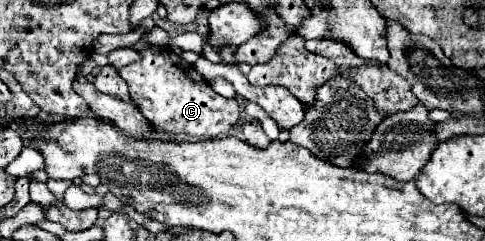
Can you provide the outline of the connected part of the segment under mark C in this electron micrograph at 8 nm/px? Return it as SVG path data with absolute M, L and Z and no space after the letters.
M151 46L141 52L143 58L139 62L127 64L121 68L121 78L129 84L129 94L133 96L135 104L139 106L141 114L157 126L161 132L173 132L173 134L189 134L193 138L217 138L221 134L227 134L227 130L239 120L239 104L235 98L219 96L209 82L195 70L195 66L181 60L177 54L171 52L171 48L159 48Z

